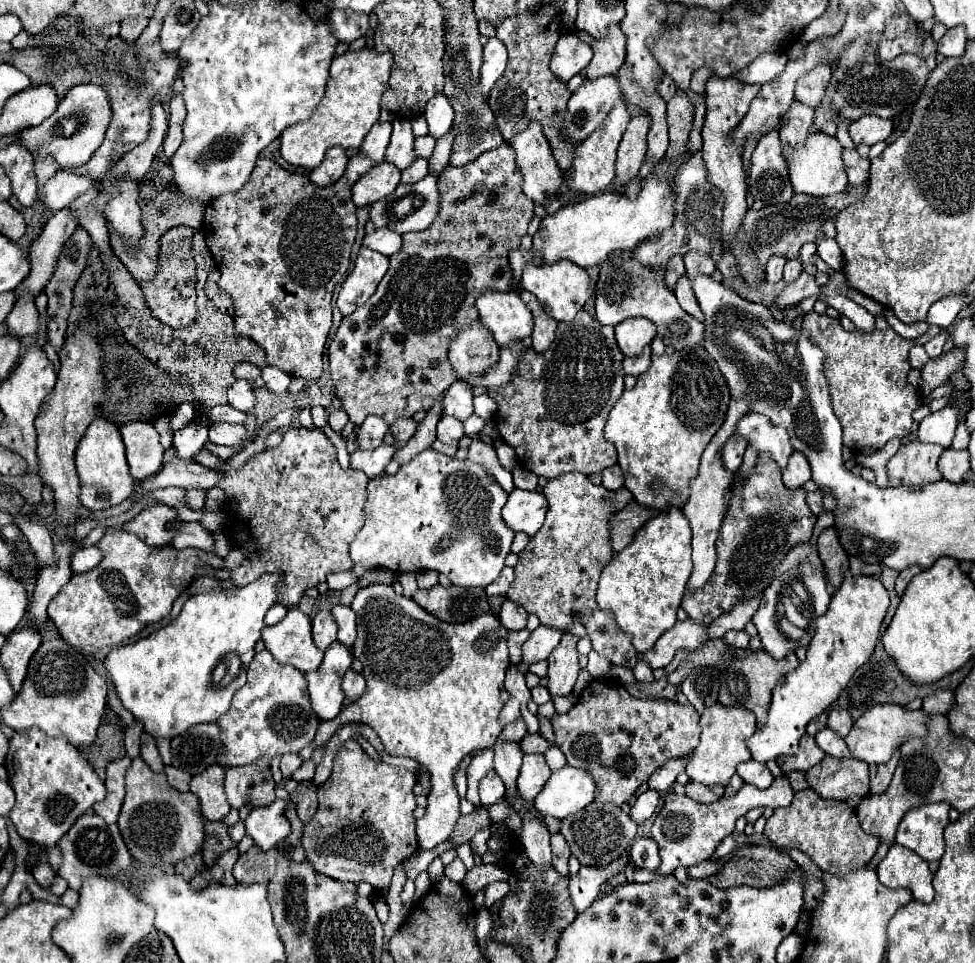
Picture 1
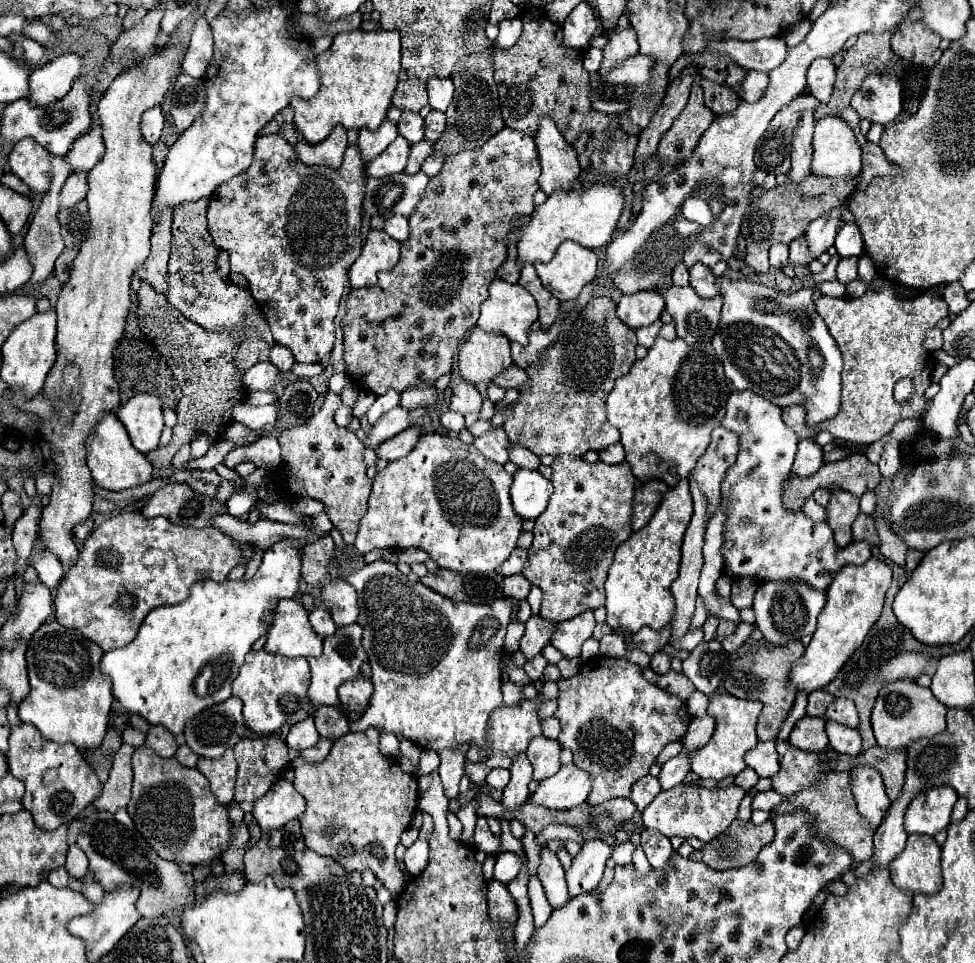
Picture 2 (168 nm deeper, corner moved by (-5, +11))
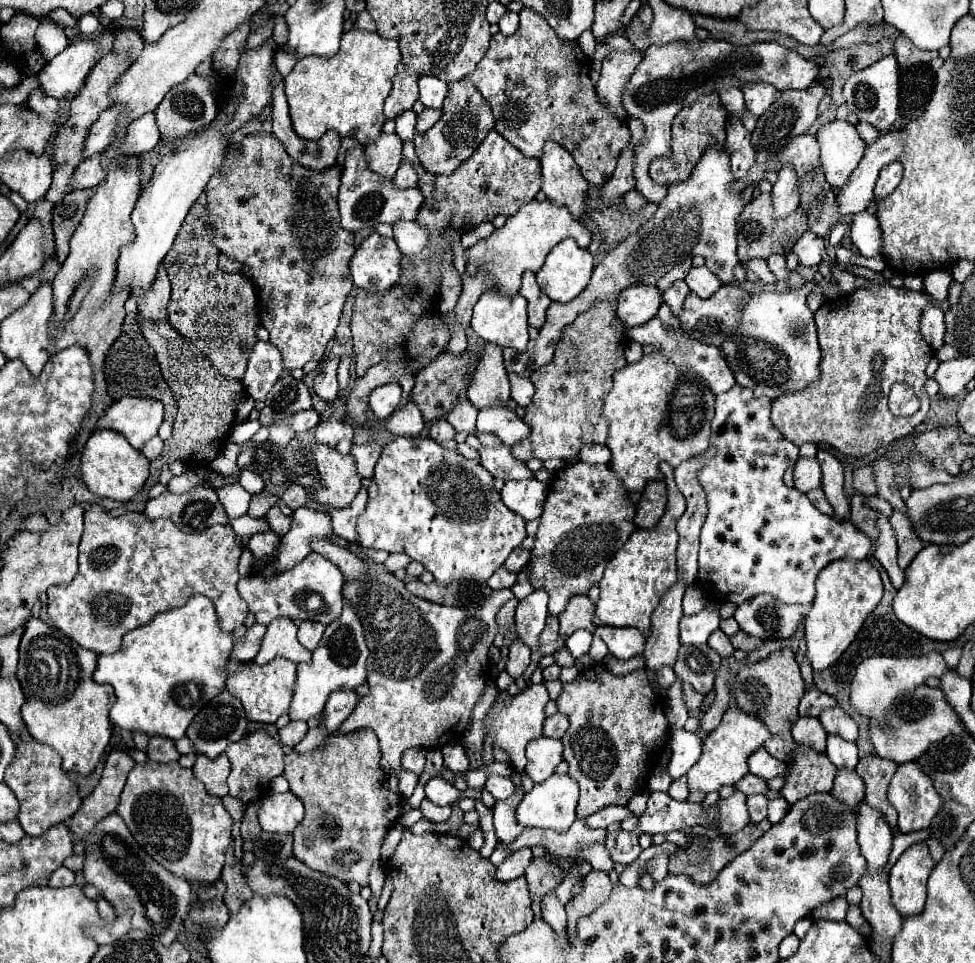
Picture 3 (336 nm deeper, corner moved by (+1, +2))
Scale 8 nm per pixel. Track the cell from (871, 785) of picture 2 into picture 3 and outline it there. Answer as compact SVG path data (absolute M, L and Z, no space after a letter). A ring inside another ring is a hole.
M866 803L858 807L858 843L872 873L888 863L892 851L892 829L880 811Z

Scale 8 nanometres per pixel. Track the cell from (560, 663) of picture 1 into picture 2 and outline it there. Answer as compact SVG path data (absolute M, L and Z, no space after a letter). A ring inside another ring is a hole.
M588 610L576 618L570 618L562 624L558 624L554 636L552 636L552 646L562 652L564 658L572 660L580 656L580 648L586 638L592 636L596 622L594 622L594 612Z

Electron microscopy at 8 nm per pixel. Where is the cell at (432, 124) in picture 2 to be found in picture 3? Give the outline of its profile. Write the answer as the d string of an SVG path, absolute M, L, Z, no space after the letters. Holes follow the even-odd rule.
M426 107L426 109L418 115L416 131L428 131L440 117L442 117L442 109L428 109L428 107Z

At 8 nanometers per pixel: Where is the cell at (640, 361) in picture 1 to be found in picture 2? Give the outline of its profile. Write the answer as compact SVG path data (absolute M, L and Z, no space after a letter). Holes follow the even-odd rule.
M658 320L658 322L650 324L650 326L644 326L644 328L636 330L636 336L638 336L638 344L640 344L640 346L644 346L644 348L650 348L650 346L654 344L654 340L656 340L656 334L658 334L660 326L662 326L662 322Z

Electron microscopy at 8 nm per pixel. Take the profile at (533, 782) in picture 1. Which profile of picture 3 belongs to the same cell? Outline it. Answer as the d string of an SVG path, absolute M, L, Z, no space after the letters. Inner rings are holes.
M550 737L532 739L526 745L526 773L534 783L546 781L562 761L562 741Z

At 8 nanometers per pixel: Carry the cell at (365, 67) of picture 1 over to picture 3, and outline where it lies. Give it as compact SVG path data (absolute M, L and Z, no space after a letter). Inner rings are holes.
M356 27L342 33L336 55L300 59L284 79L294 131L304 139L320 139L328 129L334 129L342 137L358 139L362 145L372 143L386 121L382 107L392 91L398 63L400 49L396 39L384 39L378 33Z

